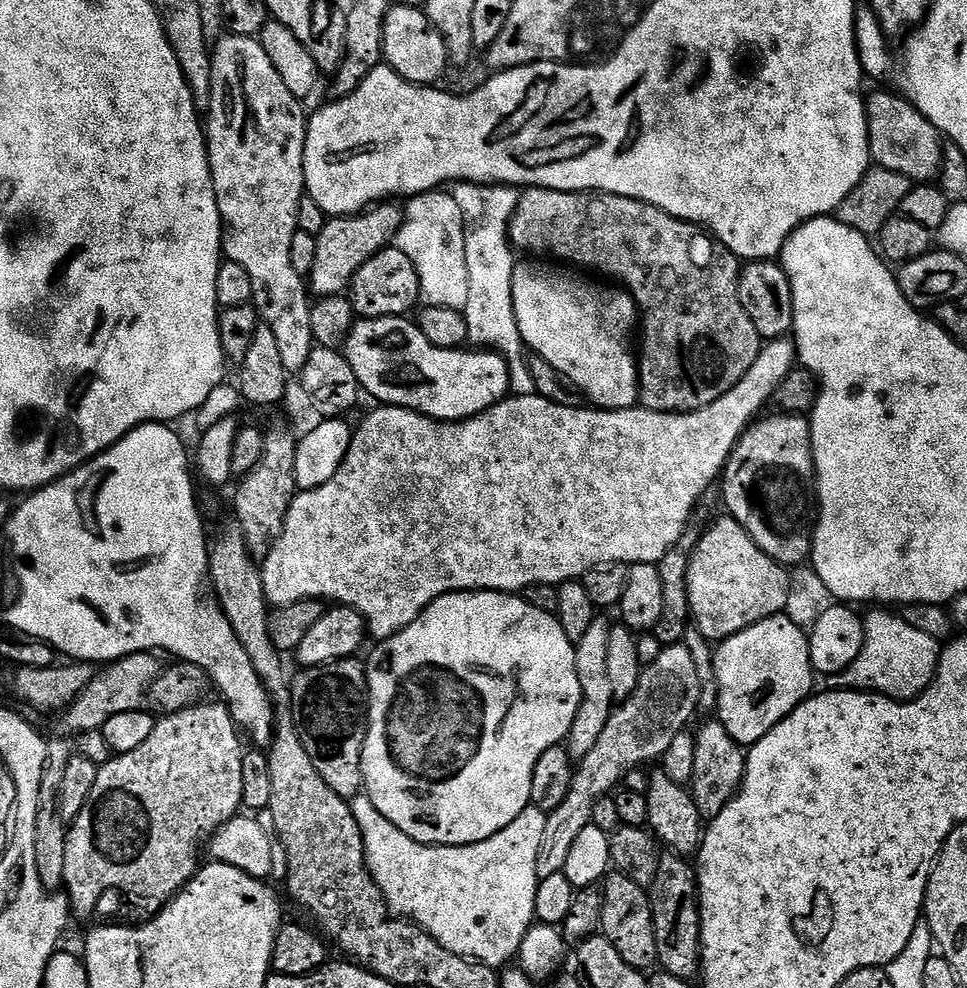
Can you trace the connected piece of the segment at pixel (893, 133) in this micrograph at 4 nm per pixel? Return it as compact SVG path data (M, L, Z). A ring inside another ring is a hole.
M876 92L873 96L871 93L864 106L872 164L877 168L894 170L894 174L902 174L913 182L935 181L944 157L942 134L910 101L893 92Z

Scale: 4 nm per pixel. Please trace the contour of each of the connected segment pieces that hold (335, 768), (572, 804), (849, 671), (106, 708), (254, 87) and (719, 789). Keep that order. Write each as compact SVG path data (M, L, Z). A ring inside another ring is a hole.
M360 658L336 660L332 664L306 668L297 673L290 684L292 717L302 746L306 746L306 754L310 754L310 762L314 762L314 770L322 774L322 782L326 782L326 786L330 786L334 794L350 802L355 796L361 795L364 787L362 750L368 733L368 669L365 661Z
M683 643L661 647L656 661L641 671L634 694L615 705L614 714L610 722L606 722L598 742L594 742L590 754L579 761L566 802L562 802L558 810L547 813L546 834L542 834L542 850L538 850L540 879L563 872L574 838L592 823L595 804L604 797L611 797L621 787L627 772L664 757L674 738L689 727L699 707L698 670L690 652Z
M872 610L864 616L864 645L862 654L854 658L854 662L844 672L836 676L827 677L826 684L832 690L859 690L874 692L882 696L890 696L894 700L915 700L927 690L936 677L936 666L940 663L941 645L934 638L922 634L922 630L914 630L910 622L904 620L903 615L892 610Z
M135 652L101 667L104 669L93 675L90 686L86 686L86 690L82 690L82 694L78 694L76 701L63 713L65 730L71 734L99 732L110 718L114 718L114 714L141 711L148 699L148 691L162 671L156 658L150 652Z
M225 34L215 41L211 54L212 93L206 110L206 139L220 223L224 226L222 252L250 274L252 304L260 313L263 327L274 330L282 366L286 366L289 374L299 374L304 371L306 362L310 362L310 354L316 347L314 330L310 330L313 305L310 288L305 277L300 276L290 262L290 246L298 231L298 206L306 195L304 143L308 126L305 105L286 90L286 82L278 78L278 70L274 70L274 62L266 58L266 50L259 39Z
M712 718L709 724L695 729L696 745L694 746L694 774L690 781L690 791L698 806L700 819L710 822L736 796L740 785L744 782L745 749L734 738L730 738L730 730L720 724L719 719Z

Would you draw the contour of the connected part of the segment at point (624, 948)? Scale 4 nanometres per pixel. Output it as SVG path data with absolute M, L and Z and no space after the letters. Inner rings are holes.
M615 870L607 873L603 886L604 905L600 932L611 942L614 950L622 954L627 964L641 970L648 970L651 964L657 963L658 942L654 938L654 918L646 889L638 886L634 878L626 878L626 874Z

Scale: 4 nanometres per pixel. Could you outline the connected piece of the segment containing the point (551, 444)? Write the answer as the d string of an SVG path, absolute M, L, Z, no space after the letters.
M785 338L782 340L767 341L767 343L761 347L758 358L754 362L754 366L750 366L750 370L746 370L742 382L738 382L738 386L734 386L726 394L722 394L722 398L718 398L718 402L714 402L709 408L700 408L697 412L655 412L654 410L650 410L643 406L609 412L595 406L581 406L578 408L562 406L558 402L550 402L546 398L542 398L538 395L516 396L513 394L498 401L495 406L488 408L482 414L471 416L468 420L435 420L434 418L424 416L420 412L415 412L409 408L381 406L378 410L375 410L374 413L365 415L363 419L360 420L362 421L360 428L358 424L358 427L353 431L350 450L342 462L338 474L334 478L330 478L330 482L326 482L320 488L297 491L296 497L292 499L288 517L284 523L284 532L280 535L279 540L272 545L270 554L262 562L264 593L266 594L269 605L281 606L298 603L300 601L319 600L331 602L336 606L353 608L354 610L358 610L358 614L362 614L364 624L368 627L368 636L371 637L371 639L374 638L373 641L379 642L381 640L389 640L394 634L398 634L406 626L410 626L410 622L414 622L414 618L418 618L424 613L426 606L430 606L435 600L442 598L451 592L506 592L509 594L520 594L532 584L555 584L559 586L567 584L569 580L580 580L587 572L589 572L589 570L591 570L591 568L598 566L602 562L622 562L629 566L634 564L659 565L663 556L680 541L680 535L684 532L684 529L689 527L691 520L688 519L691 518L692 511L695 510L696 503L700 500L700 495L702 495L715 480L717 483L718 477L723 473L724 466L732 456L734 449L736 449L736 444L739 442L740 437L744 435L744 431L748 428L749 424L753 423L753 421L765 411L765 409L763 410L764 403L766 403L767 400L769 403L769 401L775 397L778 386L782 382L782 378L786 378L786 374L792 372L797 360L796 345L791 339Z

